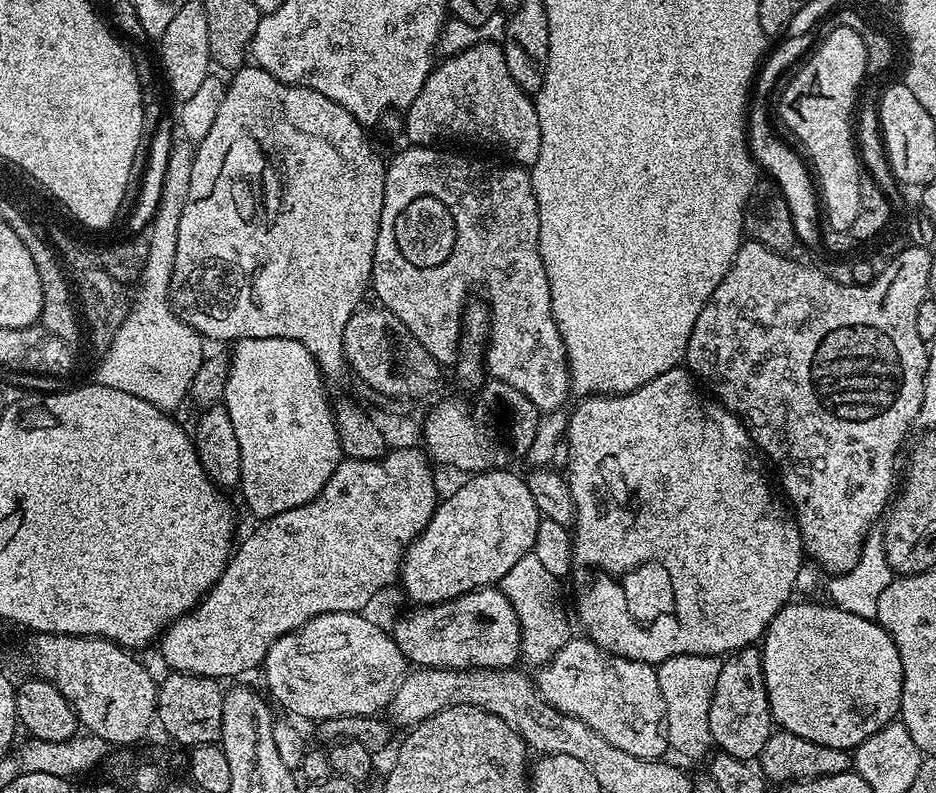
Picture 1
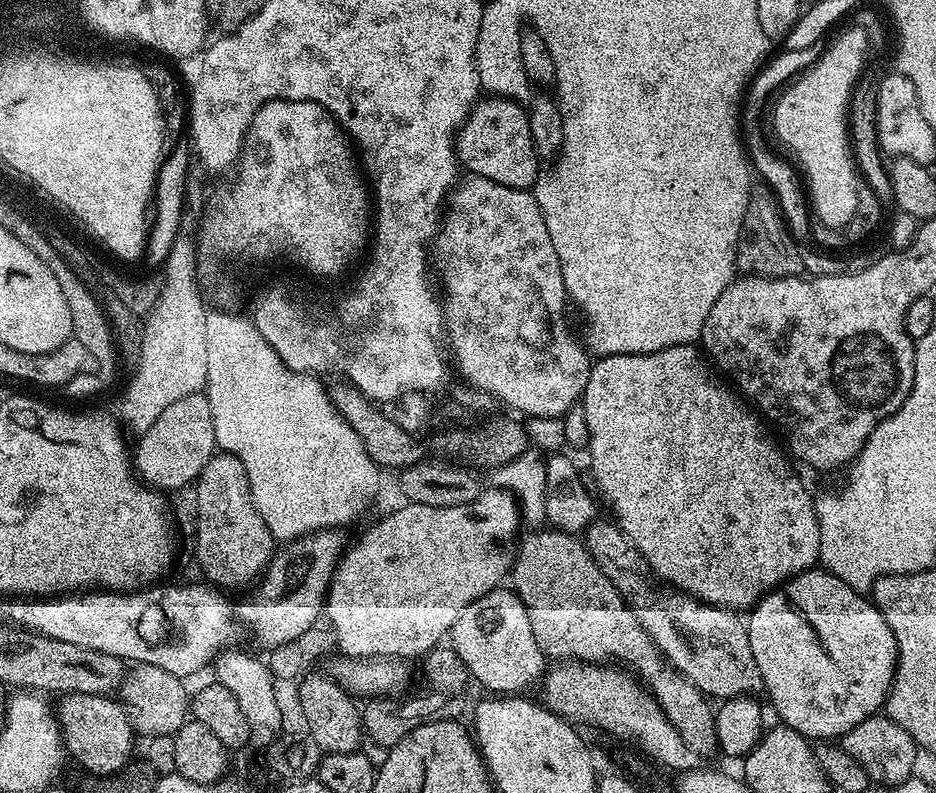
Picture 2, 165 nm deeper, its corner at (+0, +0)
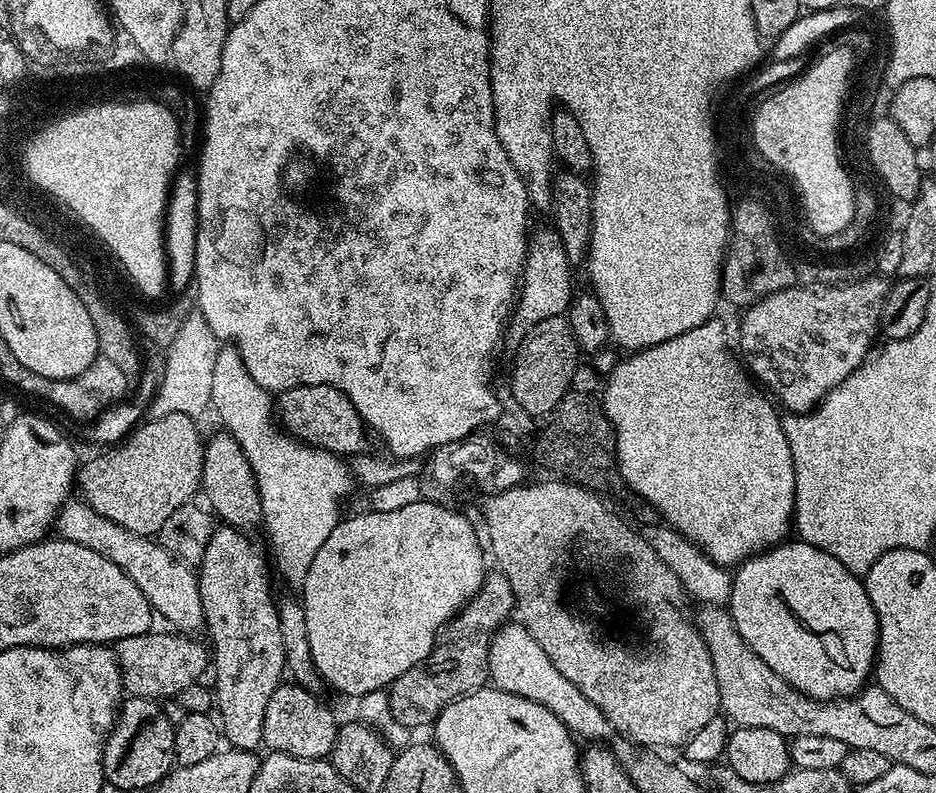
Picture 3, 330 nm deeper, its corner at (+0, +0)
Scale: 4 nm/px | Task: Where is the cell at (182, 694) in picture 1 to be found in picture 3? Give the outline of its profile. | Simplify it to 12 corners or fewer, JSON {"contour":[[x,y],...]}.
{"contour":[[281,682],[265,749],[331,757],[338,719],[313,689]]}

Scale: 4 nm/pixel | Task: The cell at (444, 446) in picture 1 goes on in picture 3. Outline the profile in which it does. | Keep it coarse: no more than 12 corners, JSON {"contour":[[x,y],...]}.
{"contour":[[325,384],[278,396],[289,436],[352,458],[369,429],[354,402]]}

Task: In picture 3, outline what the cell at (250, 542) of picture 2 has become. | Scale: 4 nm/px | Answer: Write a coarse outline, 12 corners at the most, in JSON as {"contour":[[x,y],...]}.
{"contour":[[216,526],[199,553],[222,736],[264,742],[286,649],[268,560]]}

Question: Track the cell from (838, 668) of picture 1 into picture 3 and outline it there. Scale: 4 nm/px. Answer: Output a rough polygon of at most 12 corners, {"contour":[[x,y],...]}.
{"contour":[[781,542],[739,565],[746,646],[815,700],[855,696],[880,643],[863,579]]}

